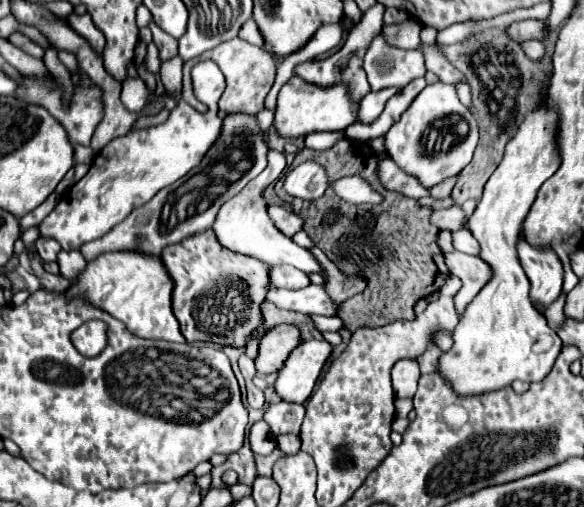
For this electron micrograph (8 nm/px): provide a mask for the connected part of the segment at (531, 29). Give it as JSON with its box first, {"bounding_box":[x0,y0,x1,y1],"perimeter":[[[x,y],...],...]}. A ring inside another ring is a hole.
{"bounding_box":[506,21,544,41],"perimeter":[[[518,21],[512,23],[506,29],[506,35],[516,41],[526,41],[526,39],[542,39],[544,37],[544,23],[542,21]]]}

